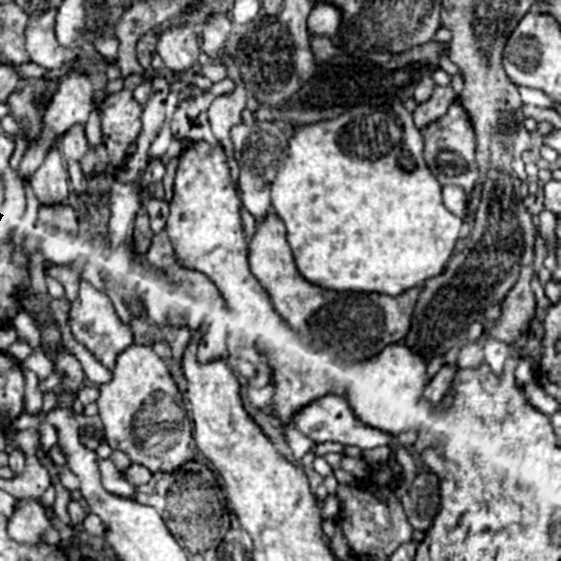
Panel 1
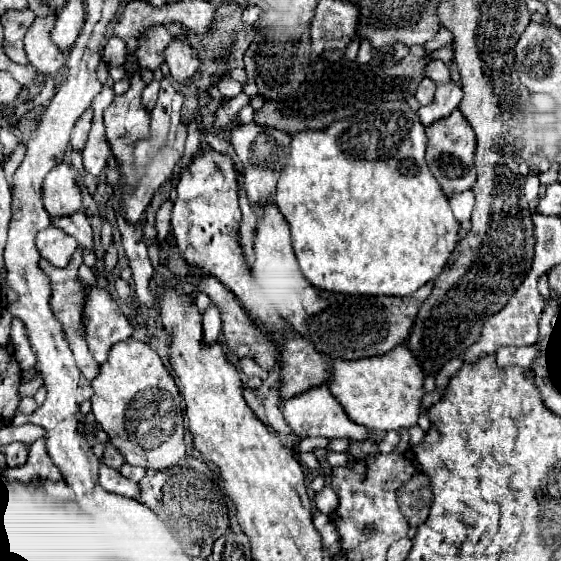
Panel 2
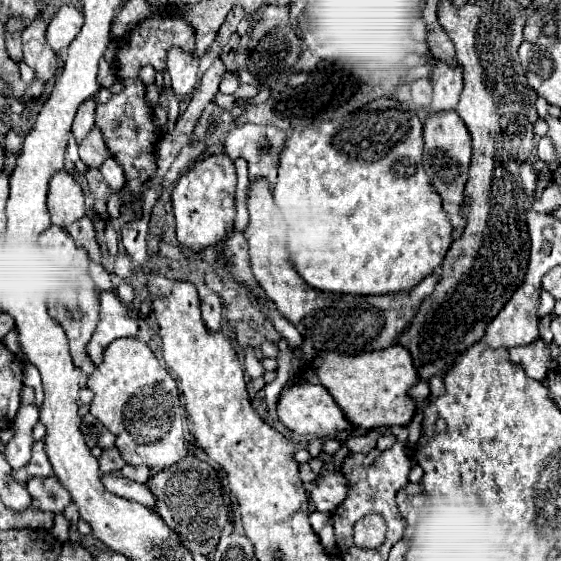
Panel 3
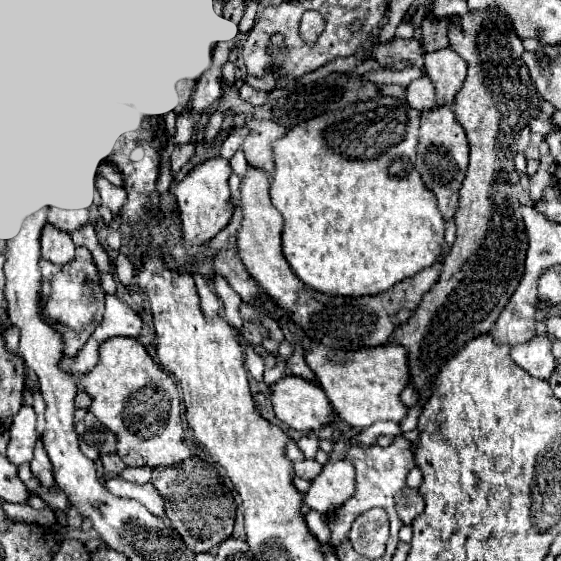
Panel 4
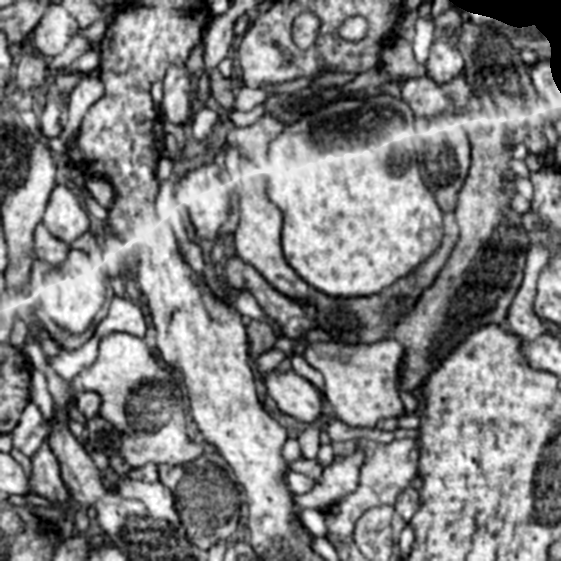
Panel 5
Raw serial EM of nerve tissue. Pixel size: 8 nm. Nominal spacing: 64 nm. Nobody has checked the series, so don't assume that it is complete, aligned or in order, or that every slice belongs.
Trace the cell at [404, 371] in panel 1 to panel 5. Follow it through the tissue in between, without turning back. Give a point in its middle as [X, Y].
[362, 383]

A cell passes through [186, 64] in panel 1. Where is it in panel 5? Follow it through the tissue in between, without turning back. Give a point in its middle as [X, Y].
[176, 84]

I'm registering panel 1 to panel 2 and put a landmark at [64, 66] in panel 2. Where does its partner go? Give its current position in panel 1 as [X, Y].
[58, 63]

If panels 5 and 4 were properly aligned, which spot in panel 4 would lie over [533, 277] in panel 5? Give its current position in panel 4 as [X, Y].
[529, 279]

